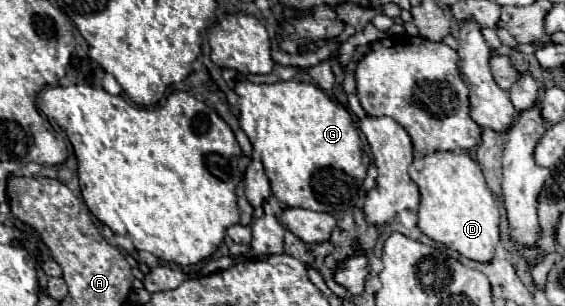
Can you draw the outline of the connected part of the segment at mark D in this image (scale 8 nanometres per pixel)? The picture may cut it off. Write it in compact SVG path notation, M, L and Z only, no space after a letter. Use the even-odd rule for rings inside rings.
M435 151L415 159L409 167L409 177L417 183L421 193L419 229L427 237L473 261L485 263L493 257L493 249L499 241L499 205L475 159L467 153Z

